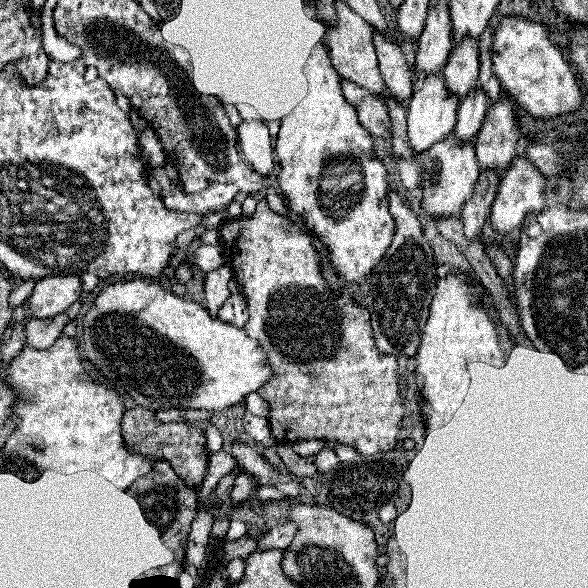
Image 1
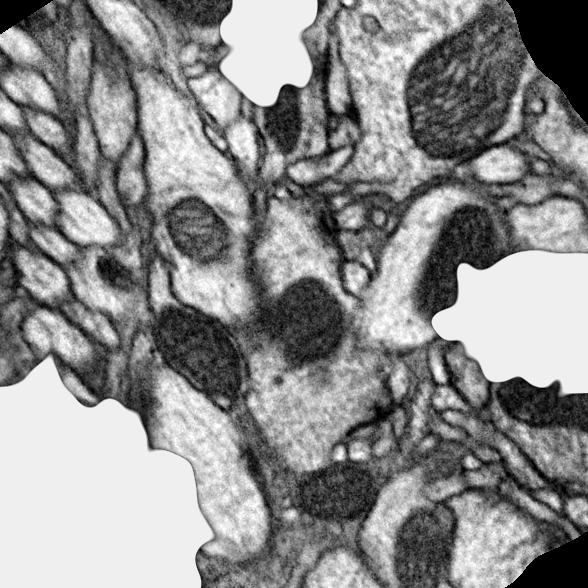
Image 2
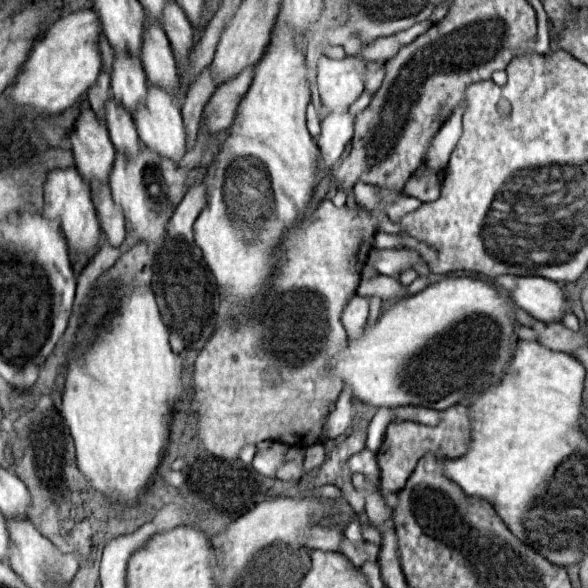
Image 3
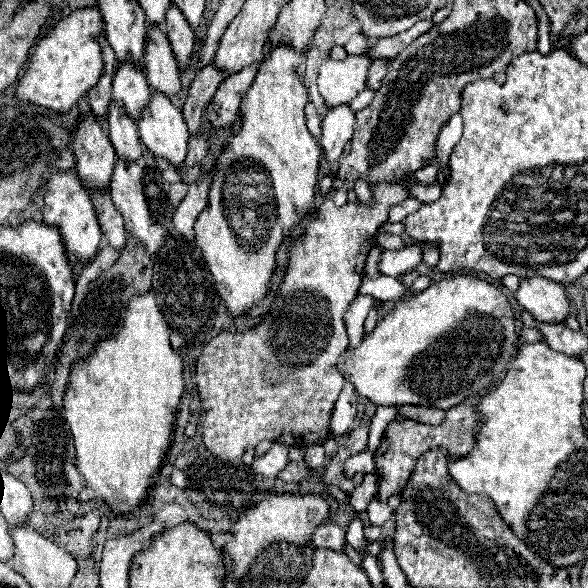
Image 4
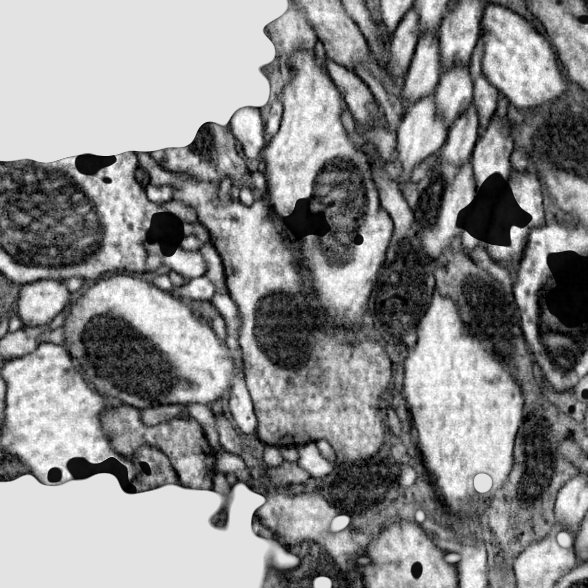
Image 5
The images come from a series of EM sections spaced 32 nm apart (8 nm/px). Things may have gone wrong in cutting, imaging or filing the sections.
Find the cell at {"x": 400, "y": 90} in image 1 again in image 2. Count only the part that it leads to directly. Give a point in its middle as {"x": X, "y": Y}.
{"x": 88, "y": 153}

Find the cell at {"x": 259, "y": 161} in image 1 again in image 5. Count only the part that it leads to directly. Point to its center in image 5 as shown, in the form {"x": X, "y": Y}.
{"x": 244, "y": 124}

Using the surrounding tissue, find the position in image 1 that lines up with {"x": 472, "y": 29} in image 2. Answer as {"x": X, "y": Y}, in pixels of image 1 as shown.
{"x": 0, "y": 168}

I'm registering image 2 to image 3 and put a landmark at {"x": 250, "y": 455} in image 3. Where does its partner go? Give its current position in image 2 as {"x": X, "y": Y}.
{"x": 344, "y": 453}

